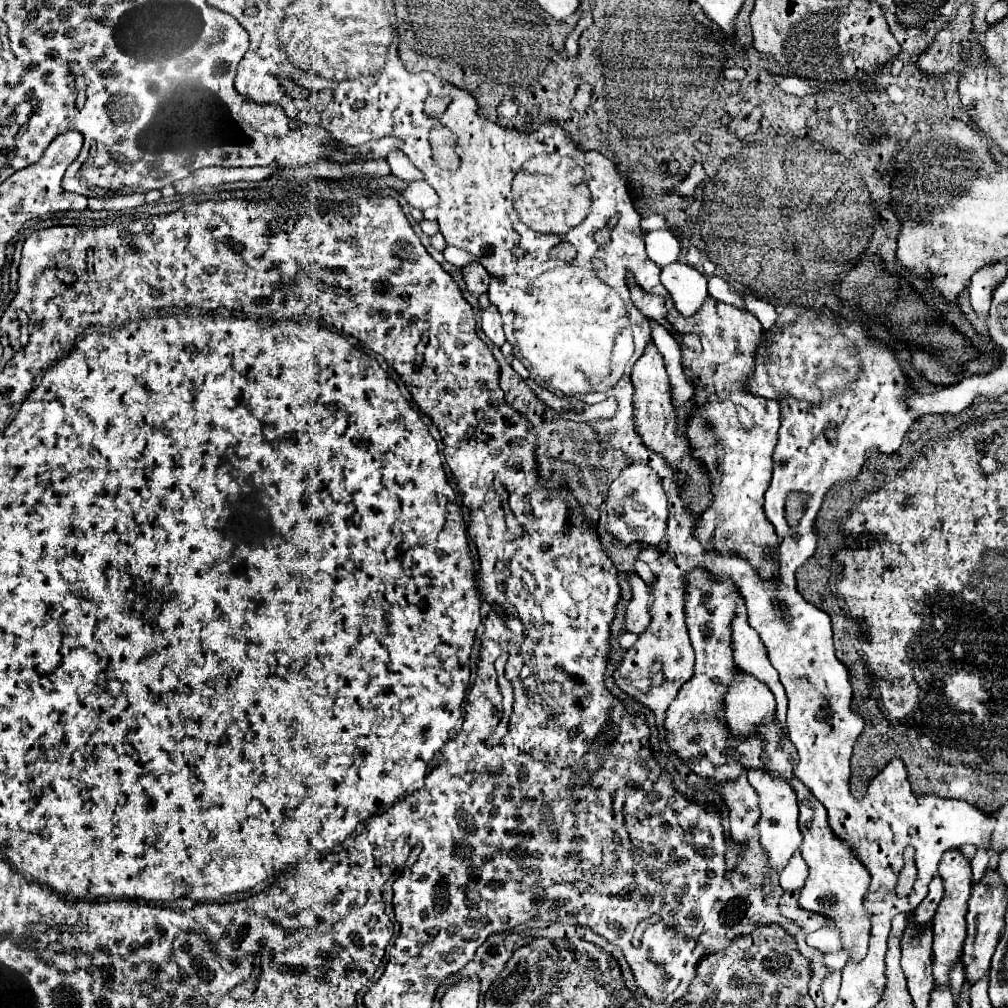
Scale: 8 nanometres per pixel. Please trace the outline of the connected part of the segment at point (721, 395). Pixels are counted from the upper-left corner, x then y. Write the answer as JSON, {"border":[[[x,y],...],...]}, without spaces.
{"border":[[[630,281],[628,287],[630,287],[630,293],[632,293],[634,305],[648,319],[658,321],[668,331],[672,331],[678,339],[682,339],[688,333],[696,333],[700,337],[700,343],[702,343],[702,345],[692,345],[692,347],[682,345],[682,363],[684,363],[686,375],[694,381],[694,387],[696,387],[694,399],[700,407],[700,411],[692,417],[686,433],[688,433],[694,457],[698,457],[710,471],[712,493],[714,493],[714,503],[702,513],[702,517],[696,525],[698,527],[696,533],[698,533],[700,543],[706,549],[718,549],[722,555],[736,553],[736,555],[748,559],[762,573],[764,579],[778,577],[778,565],[774,565],[772,557],[764,555],[764,547],[778,545],[778,537],[774,533],[774,527],[768,521],[768,517],[764,515],[764,491],[766,491],[766,487],[770,483],[770,477],[772,477],[772,451],[778,443],[780,407],[778,407],[778,401],[756,397],[742,387],[742,381],[754,369],[754,353],[756,353],[758,343],[762,339],[760,321],[750,311],[738,309],[734,305],[720,303],[710,295],[704,299],[702,307],[692,317],[684,317],[676,309],[674,299],[670,295],[660,297],[660,295],[644,293],[644,289],[636,281]]]}

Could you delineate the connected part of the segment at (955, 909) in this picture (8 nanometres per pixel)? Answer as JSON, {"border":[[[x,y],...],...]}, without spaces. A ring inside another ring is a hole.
{"border":[[[948,849],[940,859],[940,877],[944,881],[944,897],[942,905],[938,905],[938,913],[934,915],[934,981],[936,985],[944,987],[948,981],[948,971],[954,965],[954,961],[962,955],[962,945],[966,937],[966,909],[970,899],[970,887],[972,887],[972,867],[958,849]]]}

